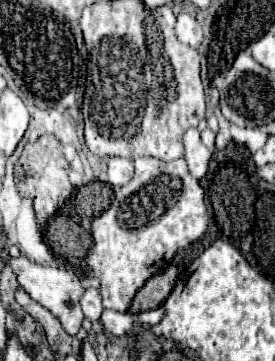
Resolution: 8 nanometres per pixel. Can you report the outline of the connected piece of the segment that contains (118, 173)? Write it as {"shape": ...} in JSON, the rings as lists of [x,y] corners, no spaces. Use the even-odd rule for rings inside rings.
{"shape":[[[111,158],[107,174],[109,174],[109,184],[113,186],[113,190],[125,186],[131,180],[131,176],[133,176],[133,160]]]}

